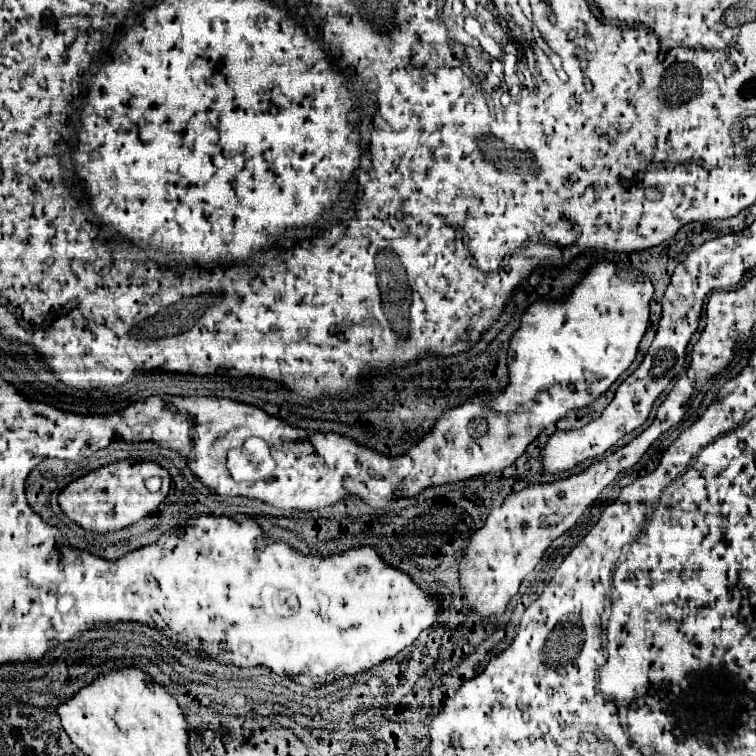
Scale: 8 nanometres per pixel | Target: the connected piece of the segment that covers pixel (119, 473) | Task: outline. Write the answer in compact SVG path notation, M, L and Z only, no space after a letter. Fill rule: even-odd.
M121 459L107 463L99 467L93 473L87 473L83 477L73 479L59 495L59 505L65 511L65 515L79 523L85 531L97 531L97 533L107 533L115 531L121 527L127 527L145 515L151 515L159 503L167 497L171 489L171 475L165 467L155 463L153 459L145 461L133 461L133 459ZM149 477L161 477L161 489L157 493L147 493L145 483Z

